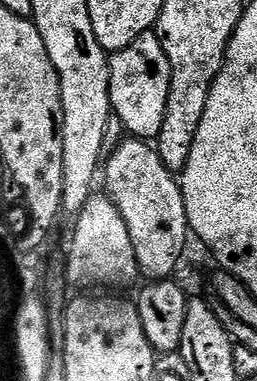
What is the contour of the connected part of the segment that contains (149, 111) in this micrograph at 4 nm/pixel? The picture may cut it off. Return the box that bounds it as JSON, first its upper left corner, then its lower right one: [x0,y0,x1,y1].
[109,31,171,141]

